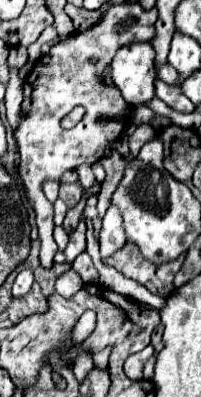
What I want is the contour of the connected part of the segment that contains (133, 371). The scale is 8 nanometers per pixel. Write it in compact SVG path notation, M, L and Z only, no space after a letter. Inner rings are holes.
M151 344L147 348L143 348L141 352L137 354L131 354L127 360L125 360L125 374L129 376L129 380L143 380L143 364L149 356L153 356L155 350L151 348Z

